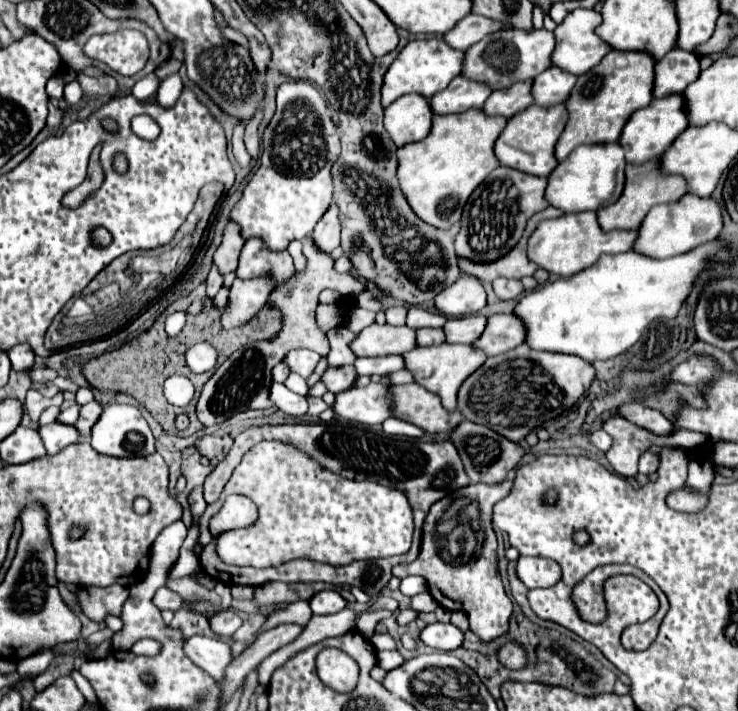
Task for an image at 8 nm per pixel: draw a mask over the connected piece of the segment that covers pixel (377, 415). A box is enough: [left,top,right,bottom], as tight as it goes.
[331,384,391,424]

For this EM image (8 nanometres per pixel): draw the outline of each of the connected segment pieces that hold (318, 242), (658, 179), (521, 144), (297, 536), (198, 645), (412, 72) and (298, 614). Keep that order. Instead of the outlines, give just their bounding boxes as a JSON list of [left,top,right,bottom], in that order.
[[311,204,341,254],[597,162,687,232],[495,104,567,176],[199,440,413,568],[183,636,231,680],[381,38,463,108],[259,600,311,634]]

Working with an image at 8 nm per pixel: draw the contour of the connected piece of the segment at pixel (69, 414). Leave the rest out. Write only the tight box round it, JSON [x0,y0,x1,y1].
[57,404,79,424]

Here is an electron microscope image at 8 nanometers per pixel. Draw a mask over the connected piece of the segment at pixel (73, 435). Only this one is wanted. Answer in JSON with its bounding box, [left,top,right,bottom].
[37,422,79,456]

